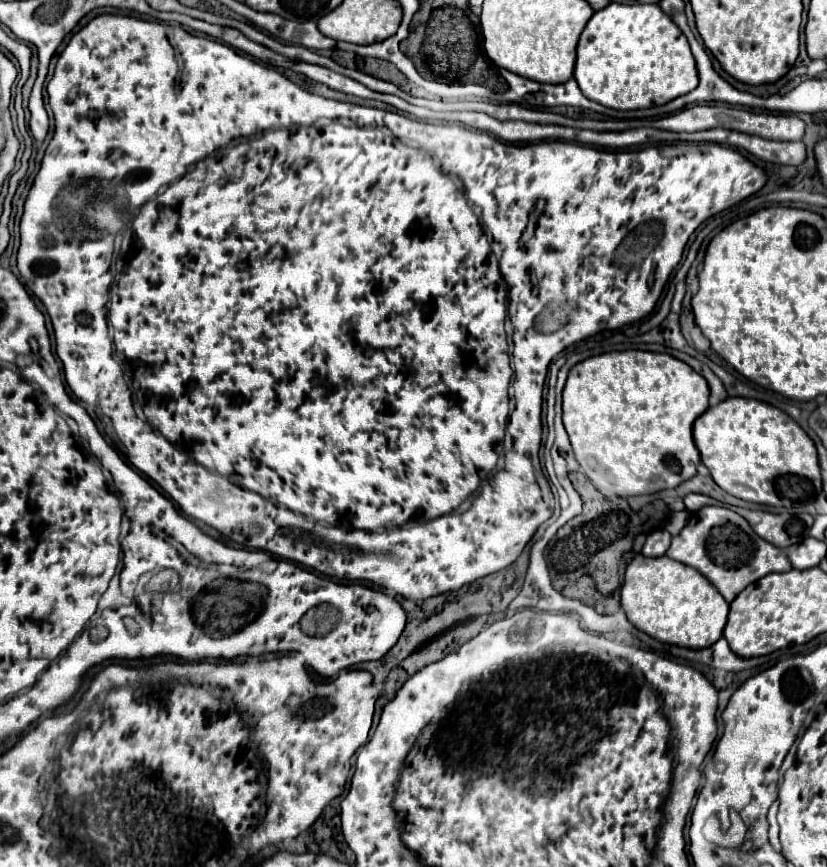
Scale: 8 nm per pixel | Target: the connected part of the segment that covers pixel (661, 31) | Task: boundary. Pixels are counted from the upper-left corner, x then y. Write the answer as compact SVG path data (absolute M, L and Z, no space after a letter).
M608 4L588 20L580 42L574 78L586 98L614 110L662 106L698 86L698 68L682 30L658 4Z

